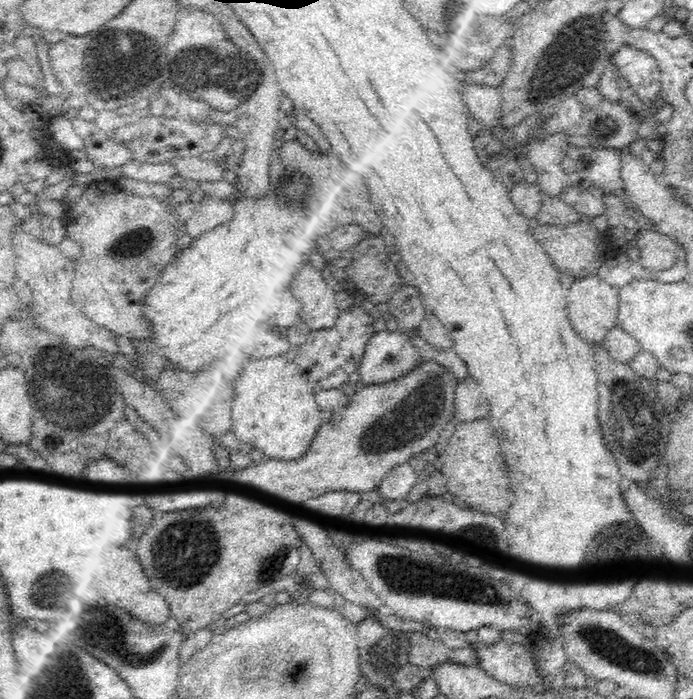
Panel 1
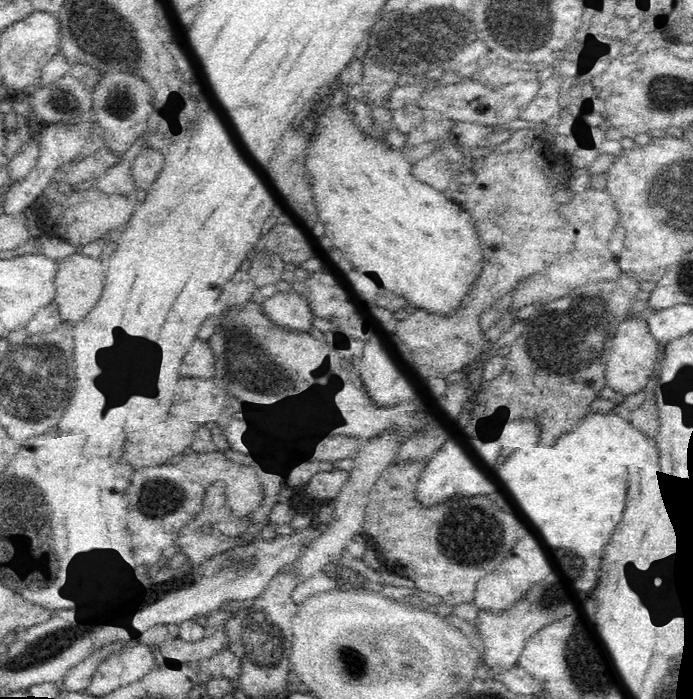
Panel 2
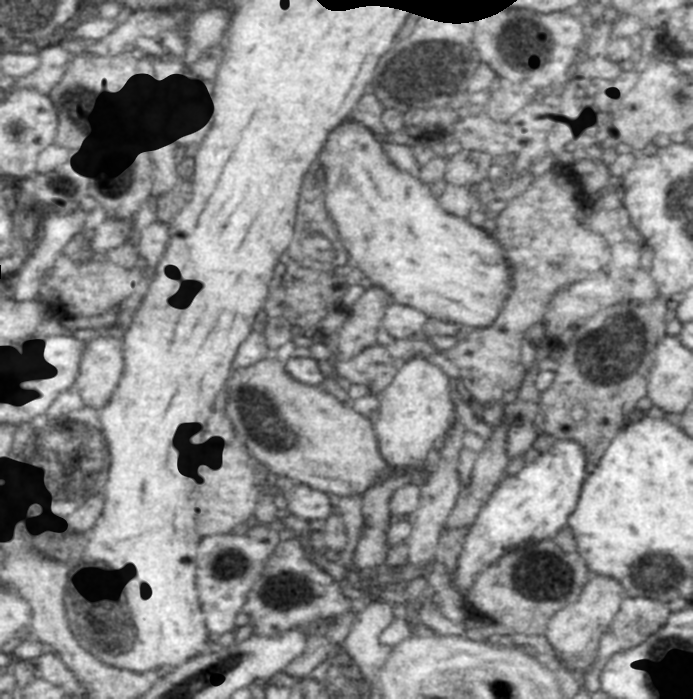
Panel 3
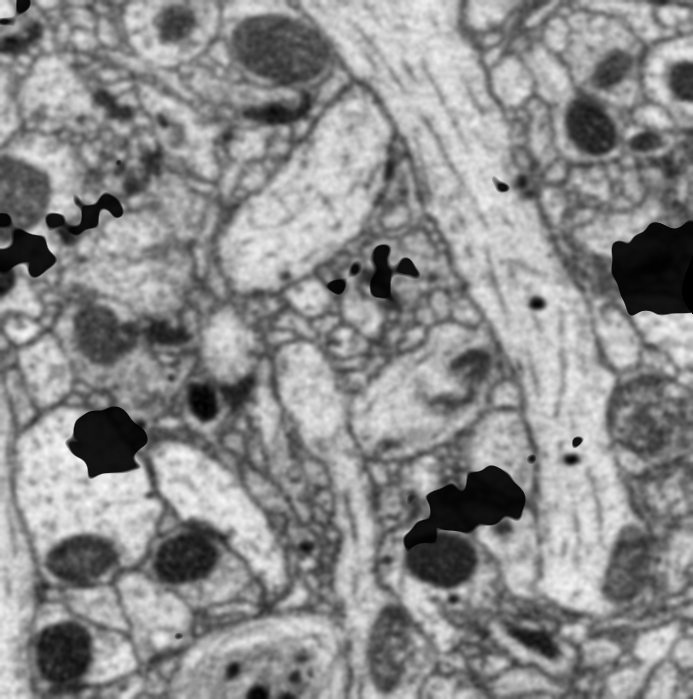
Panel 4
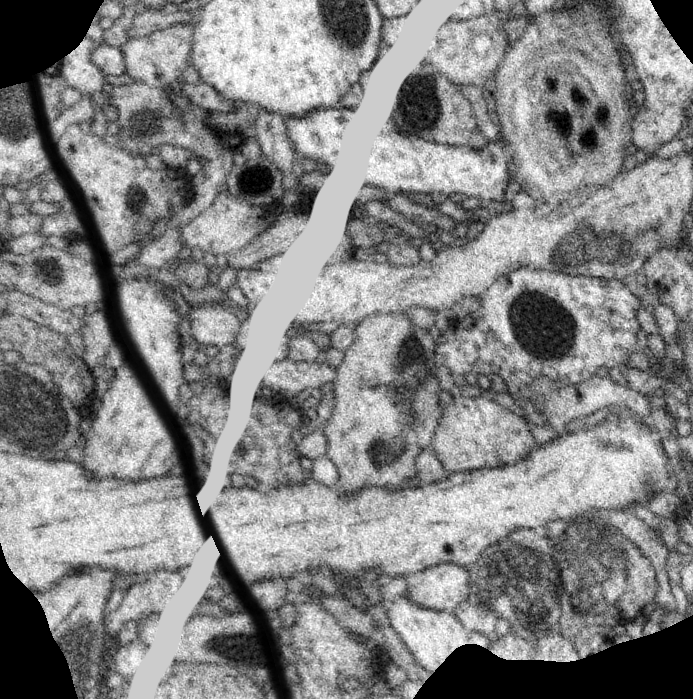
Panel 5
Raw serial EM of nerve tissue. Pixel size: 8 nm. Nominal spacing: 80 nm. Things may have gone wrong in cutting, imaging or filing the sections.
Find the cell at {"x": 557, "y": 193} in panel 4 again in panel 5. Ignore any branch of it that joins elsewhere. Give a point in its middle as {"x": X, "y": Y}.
{"x": 264, "y": 596}

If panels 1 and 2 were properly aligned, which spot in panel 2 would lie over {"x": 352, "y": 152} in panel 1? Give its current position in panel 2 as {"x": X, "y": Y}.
{"x": 280, "y": 117}

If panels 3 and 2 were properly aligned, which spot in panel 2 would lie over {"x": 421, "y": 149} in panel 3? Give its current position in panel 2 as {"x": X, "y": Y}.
{"x": 404, "y": 116}

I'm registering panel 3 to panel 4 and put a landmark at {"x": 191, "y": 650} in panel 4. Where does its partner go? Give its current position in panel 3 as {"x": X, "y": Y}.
{"x": 544, "y": 669}

